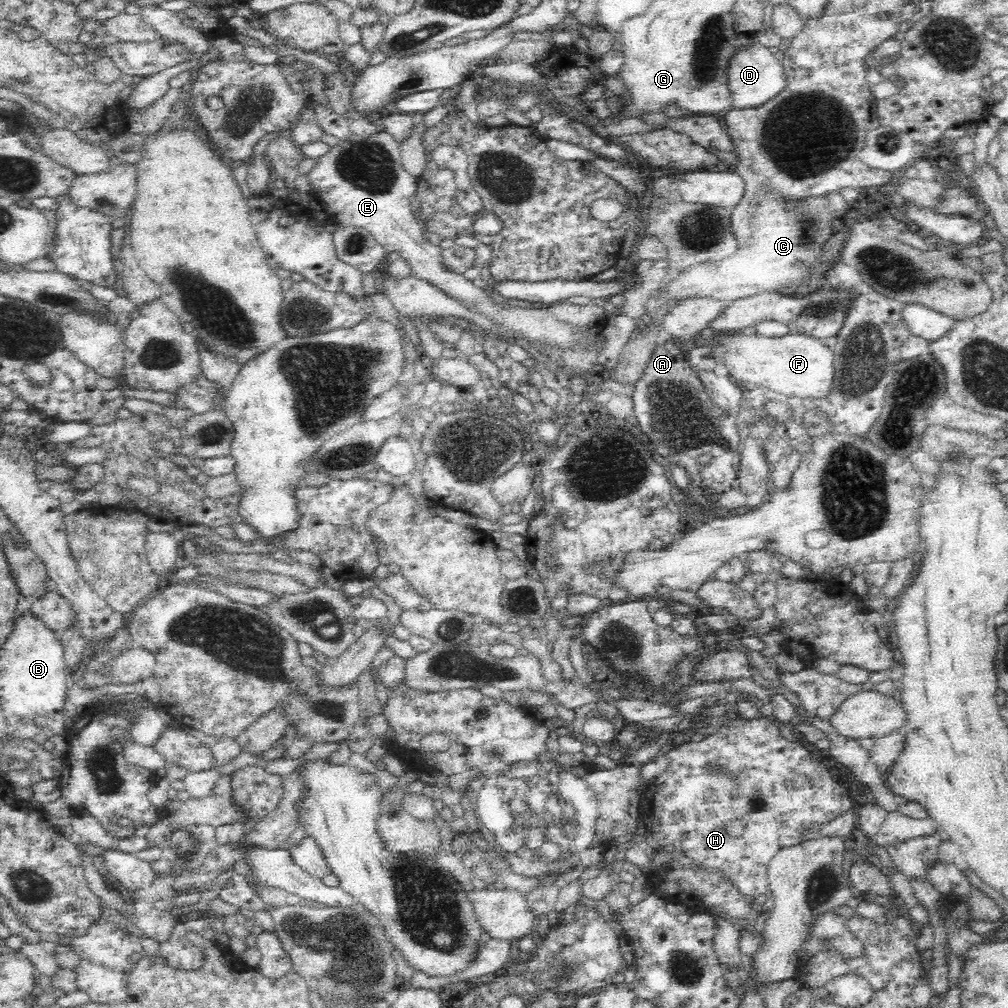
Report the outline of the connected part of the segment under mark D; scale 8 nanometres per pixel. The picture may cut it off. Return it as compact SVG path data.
M752 40L744 46L736 48L734 54L728 60L726 77L728 87L733 98L732 107L737 109L760 106L763 102L776 97L784 88L786 88L785 70L781 62L774 58L770 50Z

